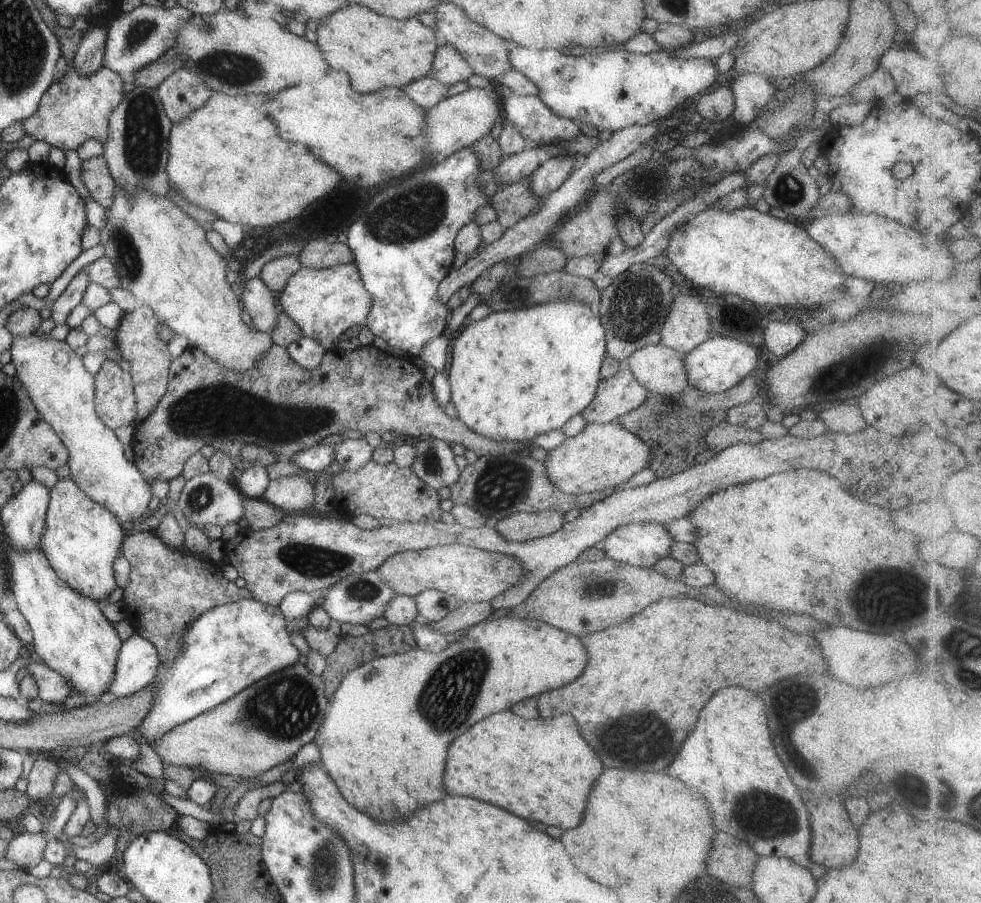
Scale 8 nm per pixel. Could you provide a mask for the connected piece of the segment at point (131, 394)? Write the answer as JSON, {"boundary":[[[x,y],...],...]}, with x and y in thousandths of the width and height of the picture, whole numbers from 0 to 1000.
{"boundary":[[[108,398],[96,414],[96,455],[105,470],[114,477],[137,468],[139,460],[138,427],[131,411],[123,409],[119,400]]]}

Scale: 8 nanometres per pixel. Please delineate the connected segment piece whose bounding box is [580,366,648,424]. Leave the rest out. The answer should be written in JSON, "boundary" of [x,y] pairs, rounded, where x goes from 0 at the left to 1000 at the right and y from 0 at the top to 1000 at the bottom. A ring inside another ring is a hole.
{"boundary":[[[633,405],[620,420],[610,422],[602,445],[591,456],[598,468],[621,468],[649,452],[661,436],[644,415],[644,412]]]}

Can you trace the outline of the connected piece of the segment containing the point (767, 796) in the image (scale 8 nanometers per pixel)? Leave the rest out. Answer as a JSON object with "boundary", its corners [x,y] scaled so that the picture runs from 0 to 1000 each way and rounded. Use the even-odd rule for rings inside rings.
{"boundary":[[[739,762],[727,769],[710,791],[710,802],[706,811],[702,811],[688,842],[680,848],[680,857],[700,870],[710,873],[719,882],[719,888],[723,890],[727,901],[727,913],[735,921],[759,931],[774,949],[798,949],[824,962],[827,956],[824,946],[828,929],[826,901],[814,884],[814,875],[806,868],[800,848],[788,831],[780,784],[772,769],[757,762]]]}

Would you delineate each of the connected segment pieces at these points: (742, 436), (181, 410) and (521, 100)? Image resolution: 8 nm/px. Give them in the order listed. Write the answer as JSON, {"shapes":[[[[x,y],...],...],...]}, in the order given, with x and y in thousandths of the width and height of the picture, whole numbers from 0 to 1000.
{"shapes":[[[[740,465],[727,471],[720,478],[719,485],[720,493],[728,502],[735,501],[739,495],[749,491],[770,492],[779,486],[773,476],[749,472]]],[[[280,381],[276,382],[265,395],[261,403],[253,411],[244,412],[230,409],[223,405],[220,401],[217,401],[204,385],[190,385],[182,394],[179,394],[174,400],[171,408],[171,422],[169,425],[168,434],[162,442],[162,445],[156,451],[156,454],[147,463],[142,470],[137,470],[137,476],[135,478],[135,485],[133,495],[137,503],[138,516],[140,520],[146,526],[150,536],[153,538],[156,532],[169,532],[170,534],[174,529],[178,529],[186,525],[186,518],[189,511],[193,505],[199,503],[205,494],[215,493],[221,499],[229,502],[234,508],[241,509],[244,503],[244,498],[248,493],[262,493],[274,497],[280,503],[282,511],[295,512],[300,504],[305,499],[317,496],[319,493],[326,491],[329,485],[336,481],[349,480],[354,476],[366,476],[366,478],[383,478],[388,481],[390,478],[408,478],[417,483],[431,483],[435,482],[439,486],[450,486],[451,488],[468,491],[473,494],[474,497],[483,501],[486,506],[496,504],[506,506],[507,493],[509,489],[499,485],[494,485],[485,478],[479,477],[476,472],[472,470],[466,462],[463,464],[457,463],[452,454],[448,452],[441,436],[439,435],[439,423],[431,417],[431,412],[426,410],[417,394],[408,395],[400,393],[399,391],[388,389],[381,382],[370,382],[362,384],[357,389],[350,389],[346,385],[335,386],[330,389],[328,400],[323,408],[313,409],[307,408],[303,402],[300,402],[293,392],[293,389]]],[[[514,101],[510,115],[512,131],[525,138],[535,159],[543,164],[576,157],[591,147],[590,140],[561,123],[547,105],[527,106]]]]}

